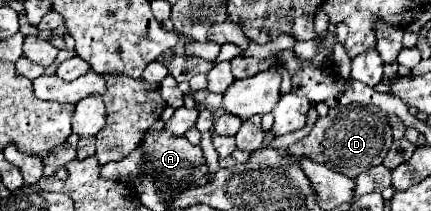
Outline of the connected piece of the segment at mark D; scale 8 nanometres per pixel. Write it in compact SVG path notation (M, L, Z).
M357 105L351 107L333 107L325 117L319 117L311 135L289 145L289 153L295 157L307 157L315 163L323 163L333 171L339 171L347 177L357 177L369 167L381 165L389 147L393 143L391 127L385 111L375 105Z

